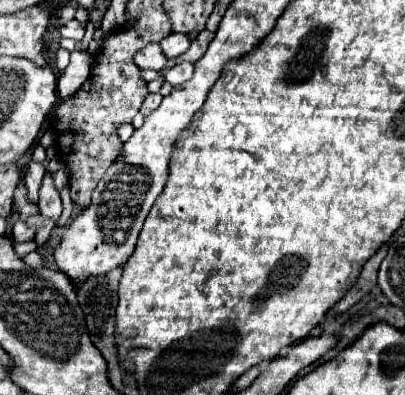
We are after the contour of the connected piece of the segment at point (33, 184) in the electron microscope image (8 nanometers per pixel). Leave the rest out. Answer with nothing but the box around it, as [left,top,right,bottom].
[26,161,46,203]

